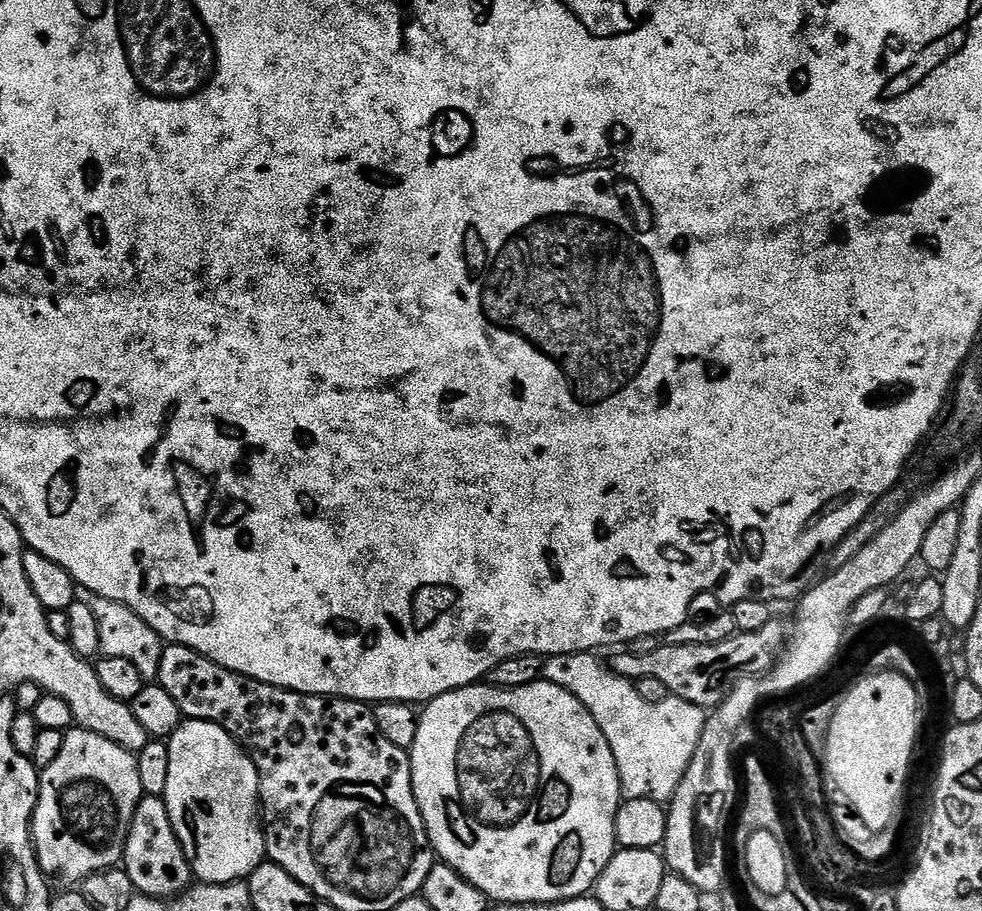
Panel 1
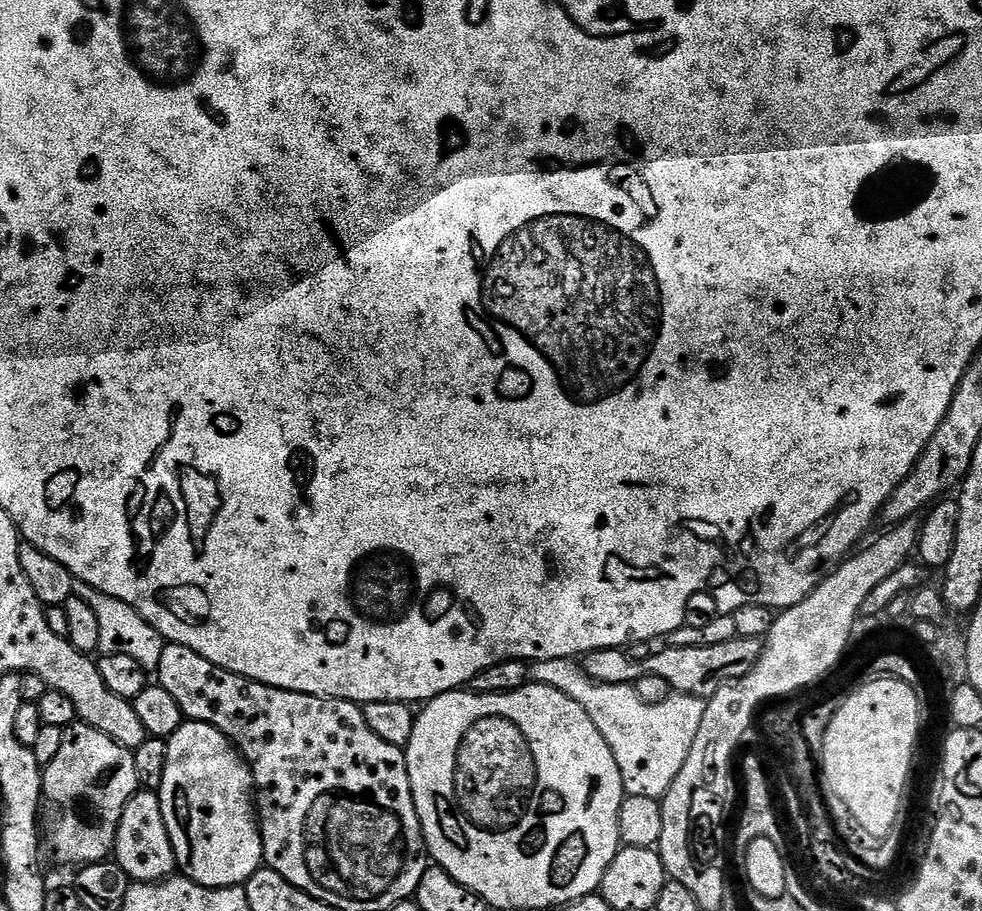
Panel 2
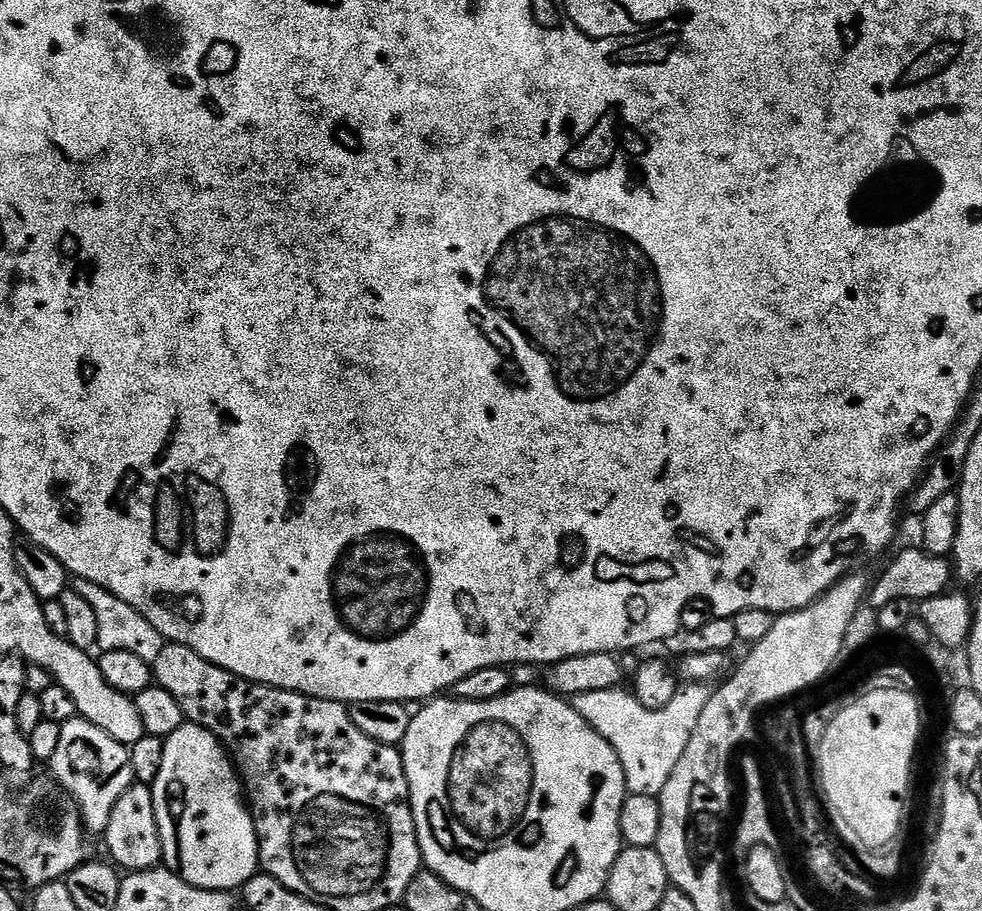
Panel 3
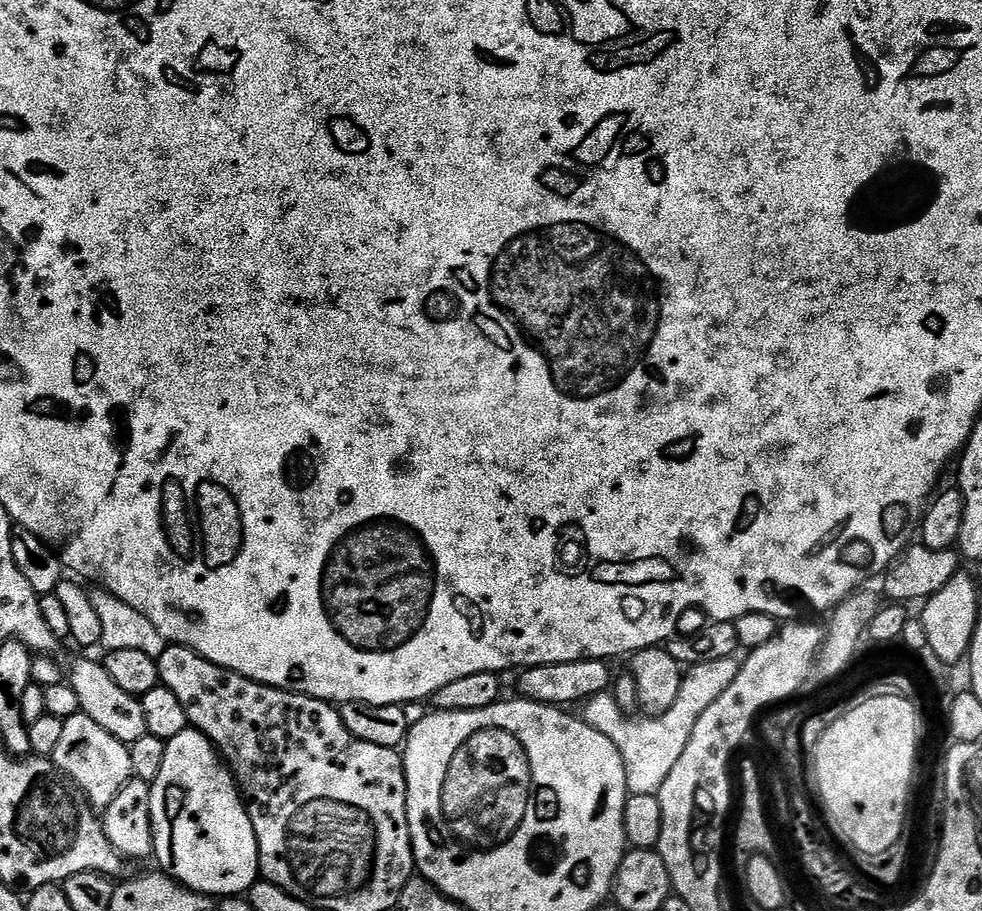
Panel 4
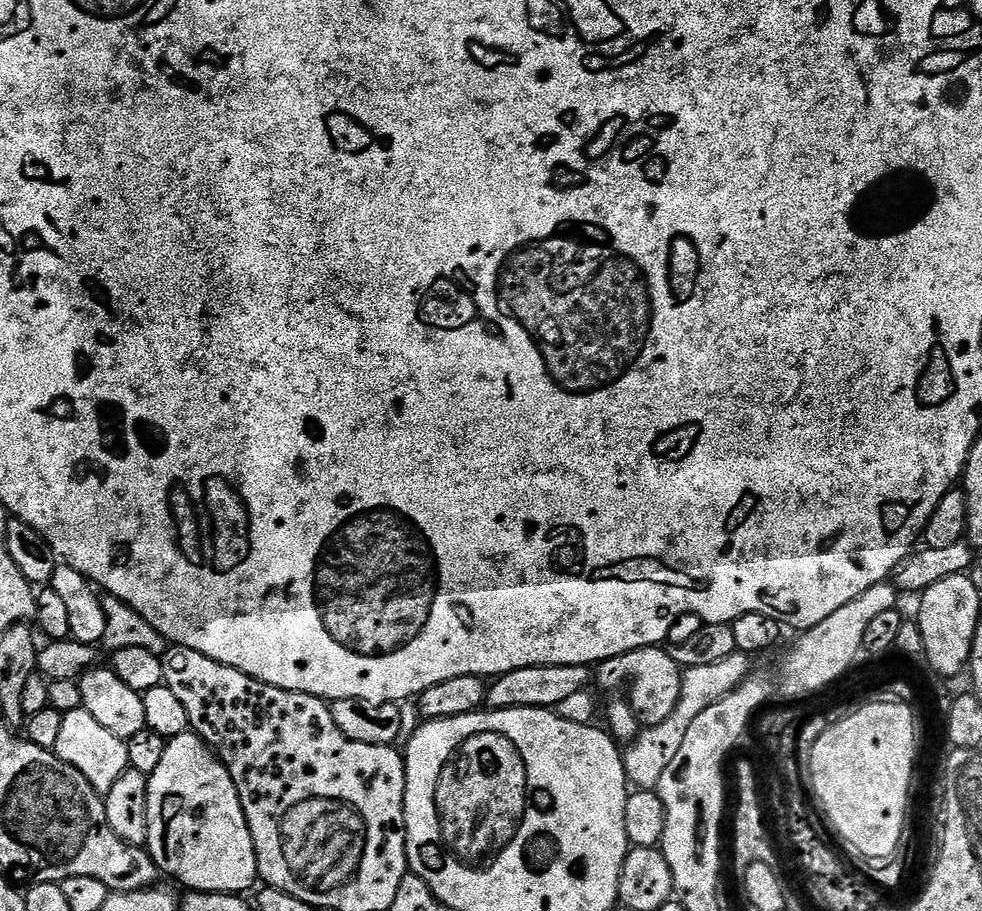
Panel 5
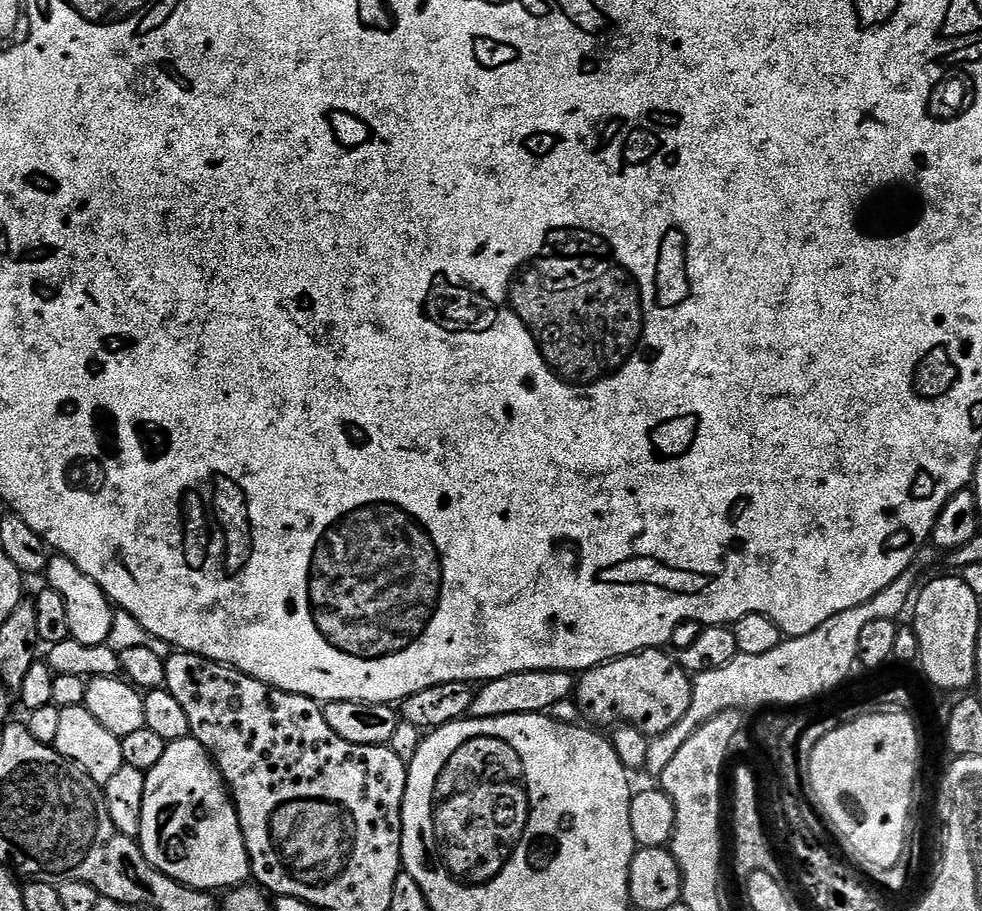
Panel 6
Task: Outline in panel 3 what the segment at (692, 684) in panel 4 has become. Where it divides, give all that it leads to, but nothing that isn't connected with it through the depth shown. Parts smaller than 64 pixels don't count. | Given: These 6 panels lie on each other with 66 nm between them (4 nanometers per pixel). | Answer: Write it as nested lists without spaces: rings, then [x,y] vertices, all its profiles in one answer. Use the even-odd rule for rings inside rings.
[[[685,683],[672,701],[658,710],[644,708],[631,691],[624,691],[623,687],[618,687],[582,694],[575,697],[574,707],[599,736],[614,746],[614,754],[618,754],[618,762],[622,762],[629,793],[659,797],[666,782],[670,782],[670,774],[674,774],[674,766],[678,766],[678,758],[686,754],[690,734],[694,734],[694,726],[702,710],[706,710],[713,689],[707,684]]]

